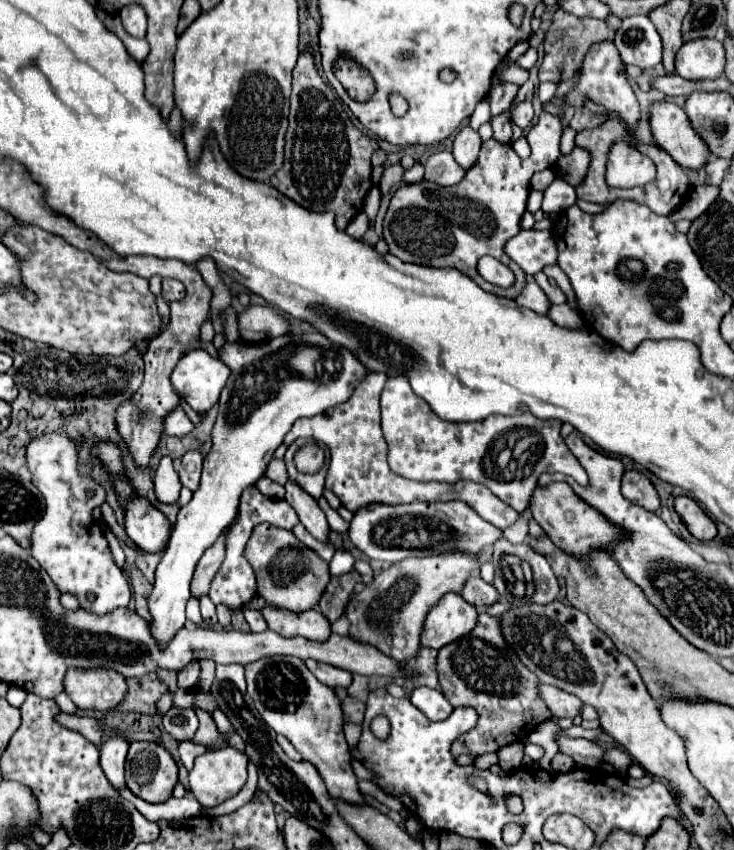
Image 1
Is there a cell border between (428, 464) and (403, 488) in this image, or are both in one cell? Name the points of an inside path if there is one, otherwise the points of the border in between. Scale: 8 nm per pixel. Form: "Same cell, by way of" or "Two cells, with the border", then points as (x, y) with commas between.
Two cells, with the border (380, 401), (381, 427), (388, 445), (388, 464), (396, 474), (420, 482), (438, 481), (453, 484), (458, 480), (469, 480), (485, 484), (500, 500)

